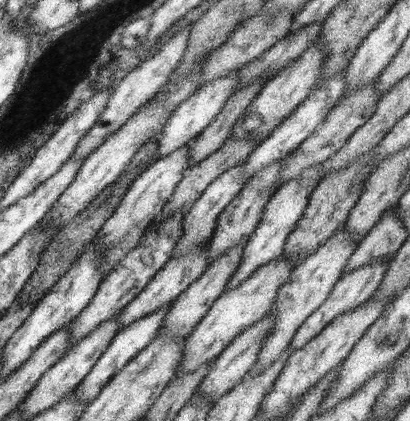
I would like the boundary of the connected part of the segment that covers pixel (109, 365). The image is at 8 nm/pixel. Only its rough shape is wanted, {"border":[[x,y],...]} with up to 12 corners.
{"border":[[172,302],[119,329],[75,390],[91,402],[153,339]]}

